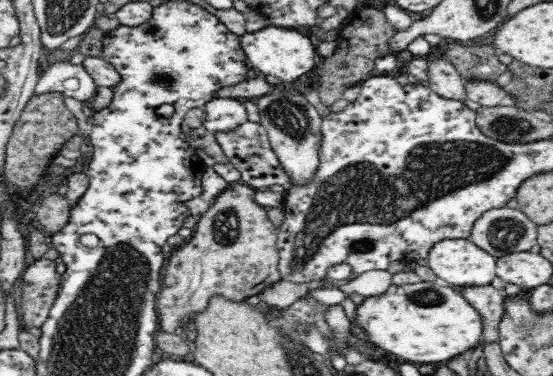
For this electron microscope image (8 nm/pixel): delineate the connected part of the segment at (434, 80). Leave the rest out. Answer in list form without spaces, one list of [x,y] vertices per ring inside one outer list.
[[[444,57],[428,61],[426,85],[442,97],[457,99],[458,101],[466,99],[464,79],[458,73],[458,70]]]

